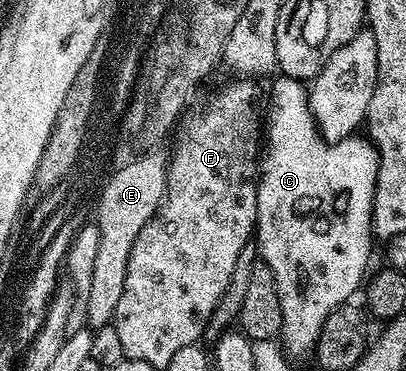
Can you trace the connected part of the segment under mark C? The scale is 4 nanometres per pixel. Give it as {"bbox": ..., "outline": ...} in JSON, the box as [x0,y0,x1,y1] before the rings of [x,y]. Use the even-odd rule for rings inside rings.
{"bbox":[254,76,379,335],"outline":[[[276,76],[277,79],[271,85],[271,106],[265,109],[265,152],[261,157],[261,172],[257,178],[259,190],[257,191],[257,219],[255,220],[254,238],[258,242],[259,254],[262,264],[267,265],[273,271],[275,282],[277,283],[277,295],[281,299],[283,327],[291,329],[304,329],[308,335],[317,335],[329,319],[329,315],[337,308],[338,305],[350,302],[355,293],[355,288],[364,284],[368,276],[367,256],[371,253],[371,241],[373,234],[371,231],[373,195],[376,189],[377,167],[379,166],[379,157],[376,149],[368,138],[361,135],[352,135],[339,141],[326,141],[320,135],[316,127],[315,117],[311,113],[309,89],[304,82],[299,81],[296,77]],[[296,97],[299,105],[291,109],[291,117],[283,113],[291,105],[291,100]]]}

